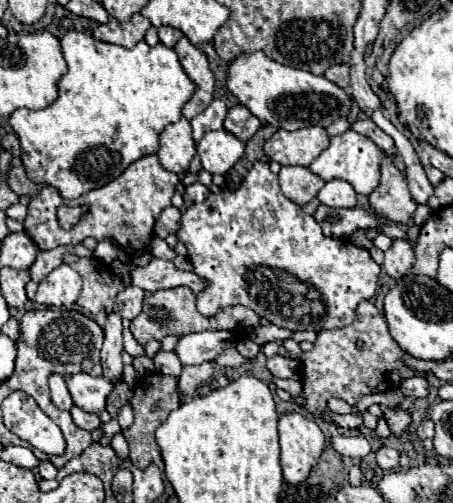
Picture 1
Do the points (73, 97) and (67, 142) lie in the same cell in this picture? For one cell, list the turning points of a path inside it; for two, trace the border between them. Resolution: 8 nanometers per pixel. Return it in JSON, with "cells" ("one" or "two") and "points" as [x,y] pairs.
{"cells":"one","points":[[69,140]]}

